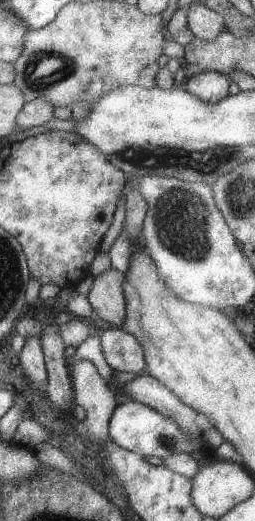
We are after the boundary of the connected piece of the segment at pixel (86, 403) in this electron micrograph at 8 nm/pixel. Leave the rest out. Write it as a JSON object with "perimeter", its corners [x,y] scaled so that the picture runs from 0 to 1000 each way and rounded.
{"perimeter":[[[310,691],[271,704],[282,729],[282,758],[290,775],[325,781],[337,791],[329,821],[349,829],[349,841],[373,848],[435,848],[427,812],[443,787],[459,783],[459,768],[427,739],[388,718],[380,704],[349,691]]]}

